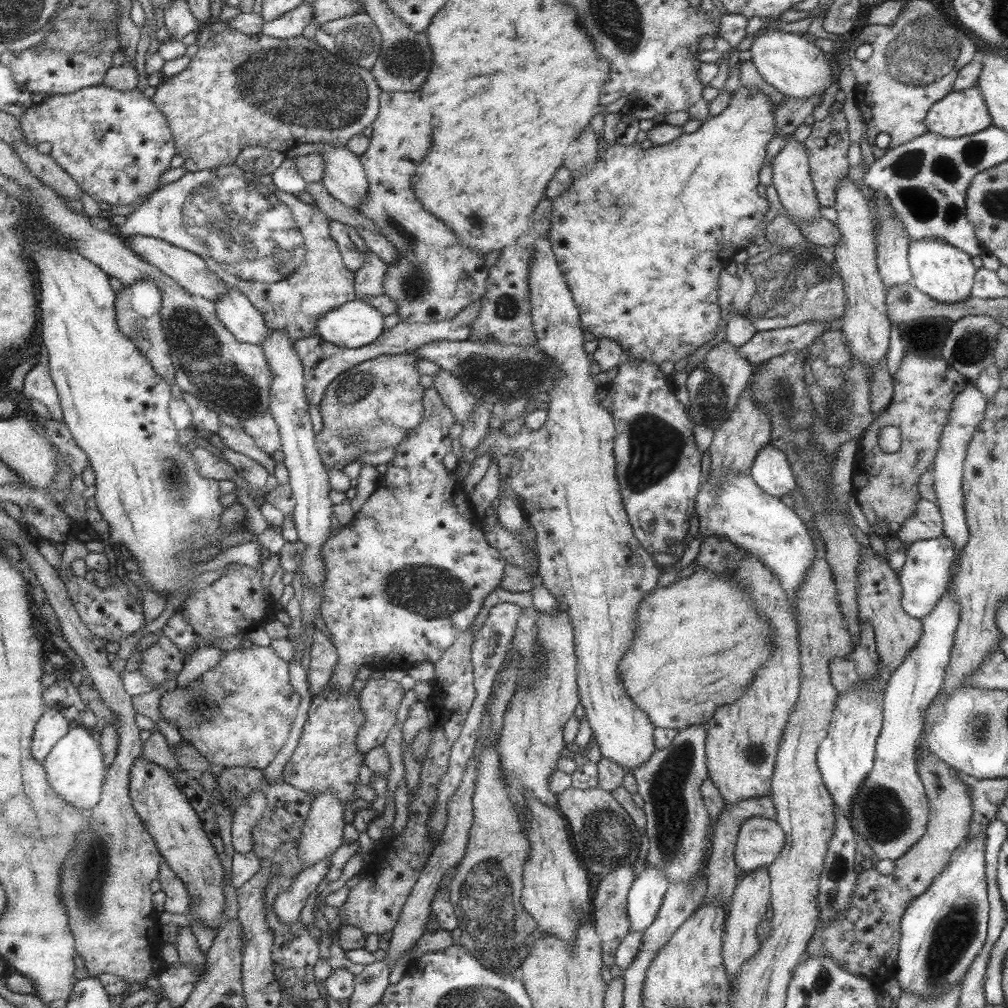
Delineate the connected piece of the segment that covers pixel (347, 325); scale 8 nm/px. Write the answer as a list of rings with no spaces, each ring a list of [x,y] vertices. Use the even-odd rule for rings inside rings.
[[[360,298],[326,312],[317,324],[322,340],[346,348],[362,348],[384,334],[385,314]]]

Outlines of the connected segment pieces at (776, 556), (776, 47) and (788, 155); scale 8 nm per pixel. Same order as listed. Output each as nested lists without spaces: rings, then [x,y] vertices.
[[[730,473],[717,487],[710,474],[698,493],[696,514],[700,519],[700,534],[728,539],[757,556],[774,574],[780,577],[797,614],[797,592],[805,572],[816,562],[816,543],[811,530],[792,507],[767,493],[752,475]]]
[[[777,30],[767,31],[752,42],[749,50],[752,64],[760,76],[786,97],[808,99],[809,96],[824,93],[822,90],[832,84],[832,72],[824,52],[803,36]]]
[[[792,135],[785,138],[784,147],[771,159],[773,172],[773,187],[778,192],[782,206],[788,216],[794,221],[802,223],[820,218],[820,201],[817,200],[817,190],[814,186],[812,174],[809,172],[809,153],[804,143],[796,141]]]

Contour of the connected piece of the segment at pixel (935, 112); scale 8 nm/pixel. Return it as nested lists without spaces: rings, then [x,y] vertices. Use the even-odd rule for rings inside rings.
[[[976,86],[950,92],[930,107],[928,131],[944,137],[976,135],[993,126],[984,95]]]

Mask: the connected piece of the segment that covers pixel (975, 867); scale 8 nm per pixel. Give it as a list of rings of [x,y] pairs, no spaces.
[[[985,832],[962,843],[952,854],[945,870],[933,880],[932,886],[905,912],[901,919],[901,945],[897,956],[895,979],[910,994],[934,998],[956,983],[960,983],[975,956],[987,940],[989,926],[989,901],[987,892],[986,859],[984,859]]]

